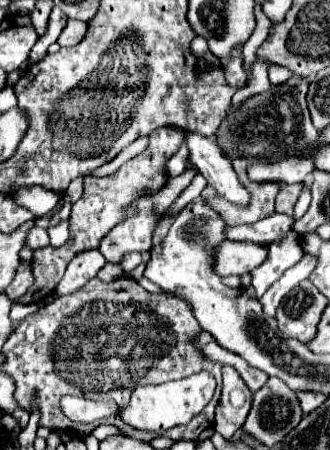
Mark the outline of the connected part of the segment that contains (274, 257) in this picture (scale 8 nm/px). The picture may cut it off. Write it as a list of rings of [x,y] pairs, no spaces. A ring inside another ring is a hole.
[[[289,231],[289,237],[285,237],[285,241],[273,241],[273,245],[269,245],[269,257],[251,273],[255,295],[261,297],[301,257],[303,251],[297,233]]]

